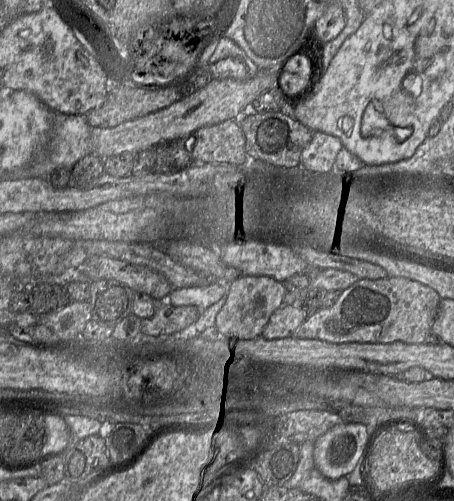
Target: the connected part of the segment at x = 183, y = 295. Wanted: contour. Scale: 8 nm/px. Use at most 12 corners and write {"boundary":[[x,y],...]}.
{"boundary":[[218,283],[175,288],[172,306],[195,306],[199,315],[225,294]]}

